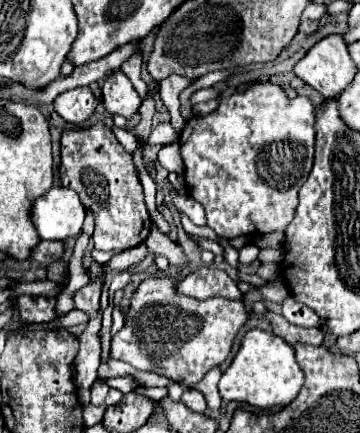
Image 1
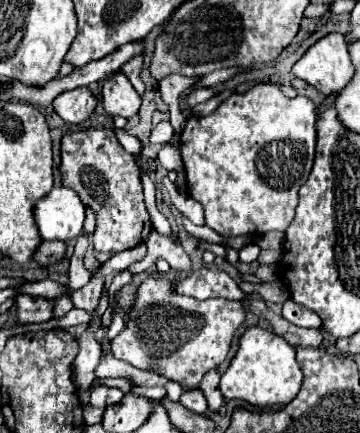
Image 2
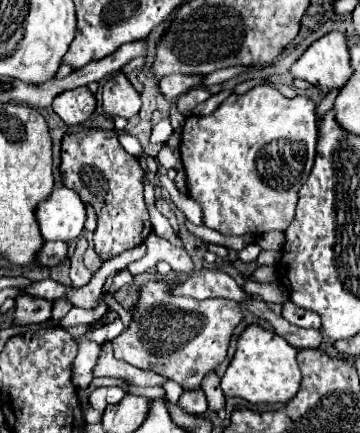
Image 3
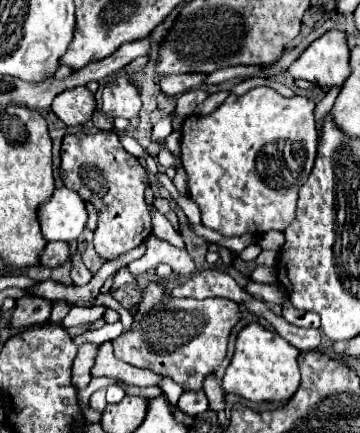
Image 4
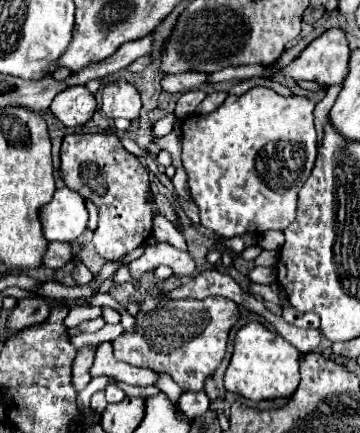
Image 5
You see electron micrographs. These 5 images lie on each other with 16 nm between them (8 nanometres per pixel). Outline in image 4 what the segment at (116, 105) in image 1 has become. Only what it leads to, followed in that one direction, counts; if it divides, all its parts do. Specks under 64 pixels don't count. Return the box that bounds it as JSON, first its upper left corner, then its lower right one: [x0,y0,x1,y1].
[102,78,140,120]

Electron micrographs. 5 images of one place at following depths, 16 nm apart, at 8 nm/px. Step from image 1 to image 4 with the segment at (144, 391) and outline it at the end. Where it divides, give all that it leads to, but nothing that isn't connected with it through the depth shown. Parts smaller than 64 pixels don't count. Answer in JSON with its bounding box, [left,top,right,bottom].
[118,384,164,399]

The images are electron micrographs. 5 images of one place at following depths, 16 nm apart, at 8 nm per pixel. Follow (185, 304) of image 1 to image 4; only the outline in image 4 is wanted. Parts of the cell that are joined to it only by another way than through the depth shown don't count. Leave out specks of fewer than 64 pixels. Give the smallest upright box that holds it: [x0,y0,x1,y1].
[112,284,240,390]

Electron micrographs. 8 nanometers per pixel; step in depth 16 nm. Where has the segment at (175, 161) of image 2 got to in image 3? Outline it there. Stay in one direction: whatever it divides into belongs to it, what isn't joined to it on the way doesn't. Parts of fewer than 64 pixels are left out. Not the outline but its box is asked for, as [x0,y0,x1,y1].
[156,148,180,168]

